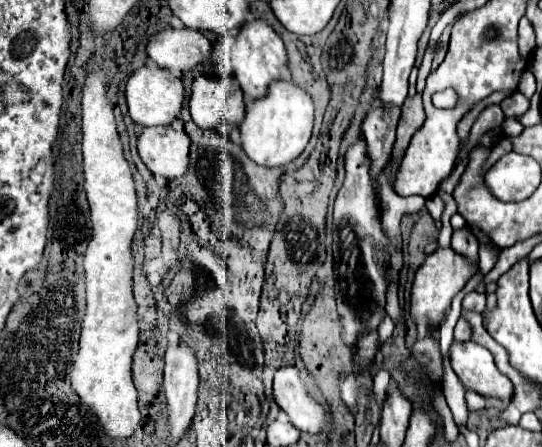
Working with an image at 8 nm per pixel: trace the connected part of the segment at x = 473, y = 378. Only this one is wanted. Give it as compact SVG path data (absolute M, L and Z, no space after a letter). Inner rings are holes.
M453 341L451 367L467 389L473 389L489 399L509 399L511 381L499 373L489 349L475 341Z

